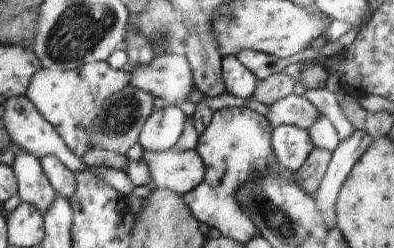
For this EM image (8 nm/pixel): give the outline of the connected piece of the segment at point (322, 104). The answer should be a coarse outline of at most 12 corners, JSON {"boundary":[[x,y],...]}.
{"boundary":[[323,87],[303,95],[328,118],[340,140],[353,125],[343,114],[336,95]]}

